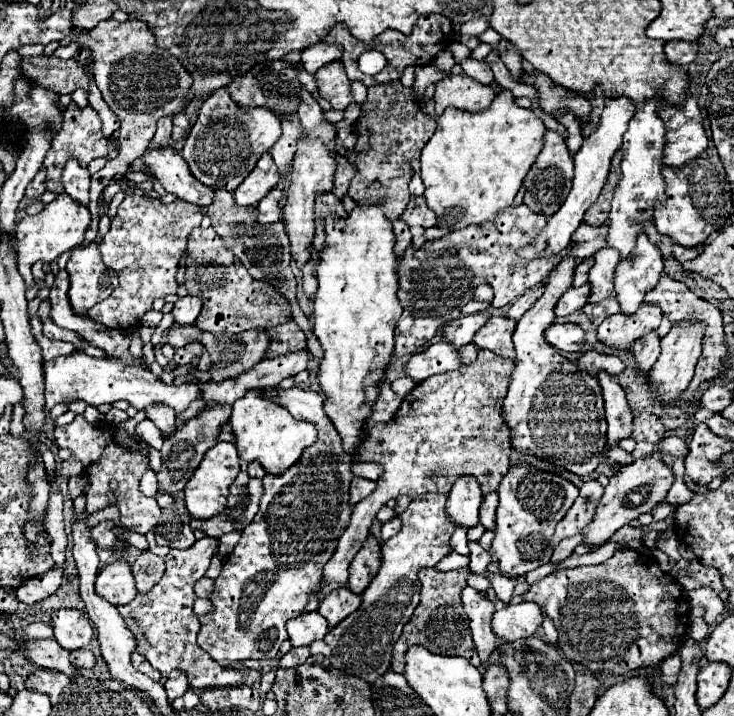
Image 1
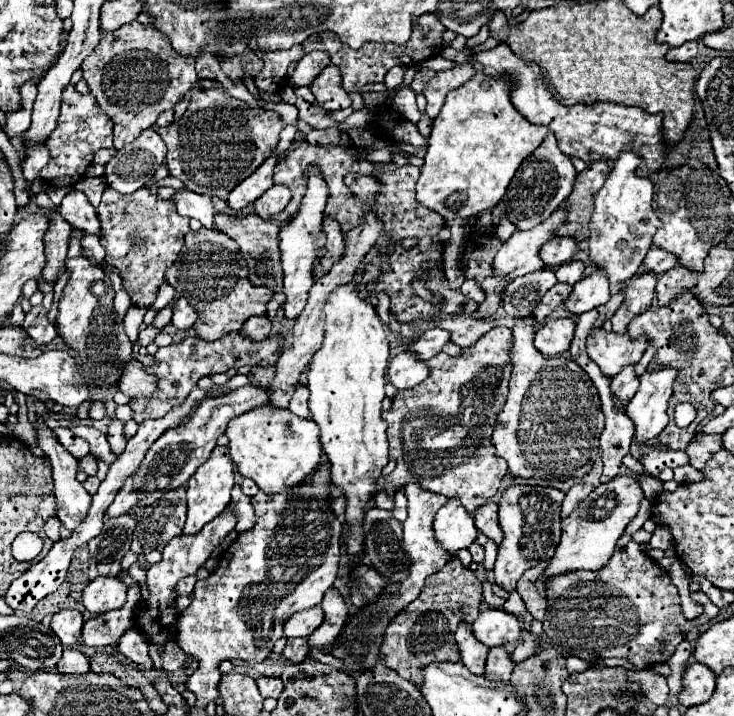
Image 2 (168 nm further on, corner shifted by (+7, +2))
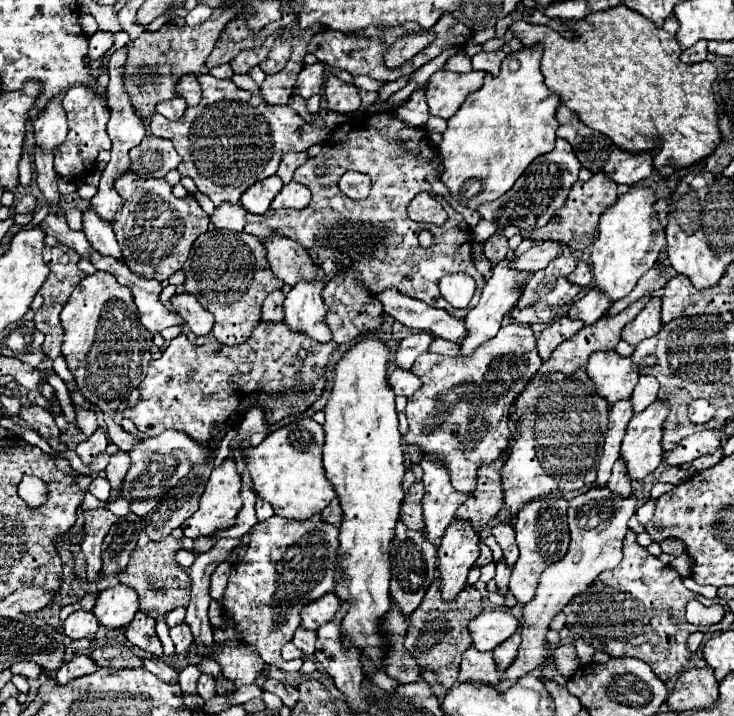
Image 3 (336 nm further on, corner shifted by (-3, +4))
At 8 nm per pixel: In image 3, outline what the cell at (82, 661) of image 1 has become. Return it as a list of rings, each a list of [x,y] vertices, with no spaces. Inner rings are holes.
[[[74,653],[72,661],[64,663],[58,673],[56,673],[56,681],[58,683],[68,683],[70,679],[76,679],[76,677],[84,677],[84,675],[90,675],[98,669],[98,665],[84,653]]]

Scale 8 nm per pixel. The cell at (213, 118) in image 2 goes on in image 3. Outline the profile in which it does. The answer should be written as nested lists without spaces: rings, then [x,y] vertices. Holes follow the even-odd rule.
[[[200,73],[198,77],[202,87],[202,101],[196,107],[190,107],[178,121],[168,121],[162,115],[154,115],[150,119],[150,133],[156,137],[170,139],[174,143],[174,149],[182,157],[178,165],[178,173],[184,177],[194,179],[196,187],[208,195],[214,205],[220,205],[222,201],[228,203],[240,203],[240,195],[254,185],[256,181],[262,181],[276,173],[278,163],[284,153],[288,151],[306,151],[314,143],[324,143],[326,137],[330,137],[328,127],[312,127],[308,125],[294,109],[288,105],[268,105],[262,97],[252,95],[250,91],[244,91],[234,85],[232,79],[216,79],[210,73]]]

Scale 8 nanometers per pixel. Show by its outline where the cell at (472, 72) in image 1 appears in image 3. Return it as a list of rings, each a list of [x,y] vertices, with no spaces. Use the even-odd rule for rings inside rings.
[[[520,49],[510,53],[500,67],[498,77],[486,75],[482,89],[470,93],[466,101],[460,105],[458,113],[448,119],[448,129],[444,131],[444,139],[438,145],[442,155],[442,175],[440,181],[448,187],[450,197],[470,209],[478,209],[486,201],[496,201],[508,189],[512,189],[514,181],[524,173],[524,169],[544,151],[554,149],[558,121],[554,119],[554,111],[560,105],[560,97],[552,93],[544,85],[544,77],[540,73],[542,49]]]

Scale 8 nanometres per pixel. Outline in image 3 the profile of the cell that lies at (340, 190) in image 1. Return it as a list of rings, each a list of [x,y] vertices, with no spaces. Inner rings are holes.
[[[390,113],[354,115],[332,131],[330,139],[324,141],[324,147],[316,157],[310,157],[294,171],[294,181],[310,185],[312,201],[308,209],[270,209],[264,215],[254,215],[240,205],[222,203],[210,215],[210,223],[218,229],[224,227],[230,231],[244,231],[256,235],[258,239],[264,239],[276,231],[302,243],[312,261],[320,265],[328,277],[342,267],[348,267],[360,273],[360,279],[374,295],[394,287],[402,295],[446,309],[454,317],[466,317],[466,313],[478,303],[480,291],[486,283],[472,263],[470,229],[466,221],[454,209],[446,209],[448,221],[444,225],[414,223],[406,213],[406,207],[414,195],[430,189],[426,177],[432,173],[432,159],[436,159],[436,149],[422,131],[424,129],[404,125]],[[318,165],[326,167],[324,175],[316,175]],[[350,169],[366,173],[372,179],[370,195],[362,201],[354,201],[338,189],[338,179]],[[422,229],[430,229],[434,235],[434,245],[428,249],[418,245],[418,233]],[[452,273],[478,275],[478,293],[466,309],[454,309],[440,295],[440,279]]]

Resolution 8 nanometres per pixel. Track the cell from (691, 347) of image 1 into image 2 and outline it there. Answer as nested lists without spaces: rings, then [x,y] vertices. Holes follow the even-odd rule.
[[[664,367],[664,371],[646,371],[640,377],[640,389],[626,405],[626,415],[634,423],[634,443],[648,445],[668,425],[668,399],[672,397],[672,385],[676,371]]]

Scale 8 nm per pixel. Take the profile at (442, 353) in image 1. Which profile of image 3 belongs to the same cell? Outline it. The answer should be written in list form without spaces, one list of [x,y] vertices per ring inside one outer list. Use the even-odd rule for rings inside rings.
[[[396,367],[390,373],[388,383],[390,383],[390,387],[394,389],[396,395],[404,395],[404,397],[414,395],[414,391],[422,385],[422,381],[420,381],[418,375],[414,375],[410,369],[402,369],[402,367]]]

